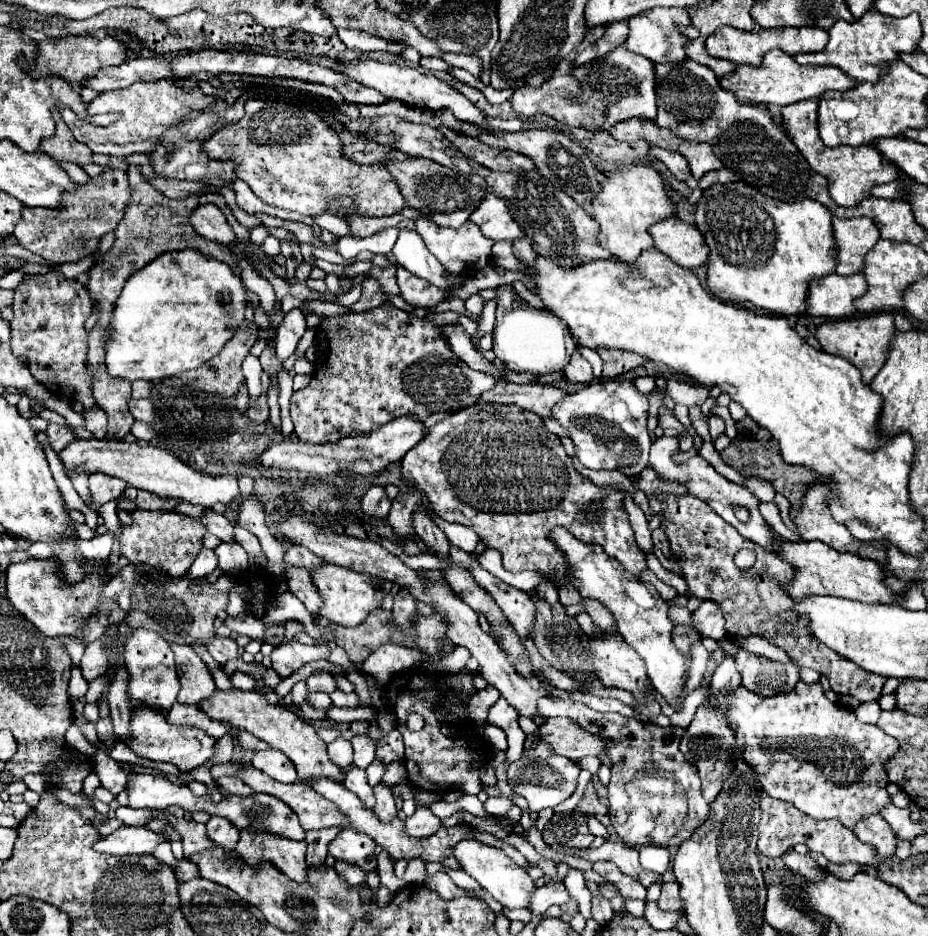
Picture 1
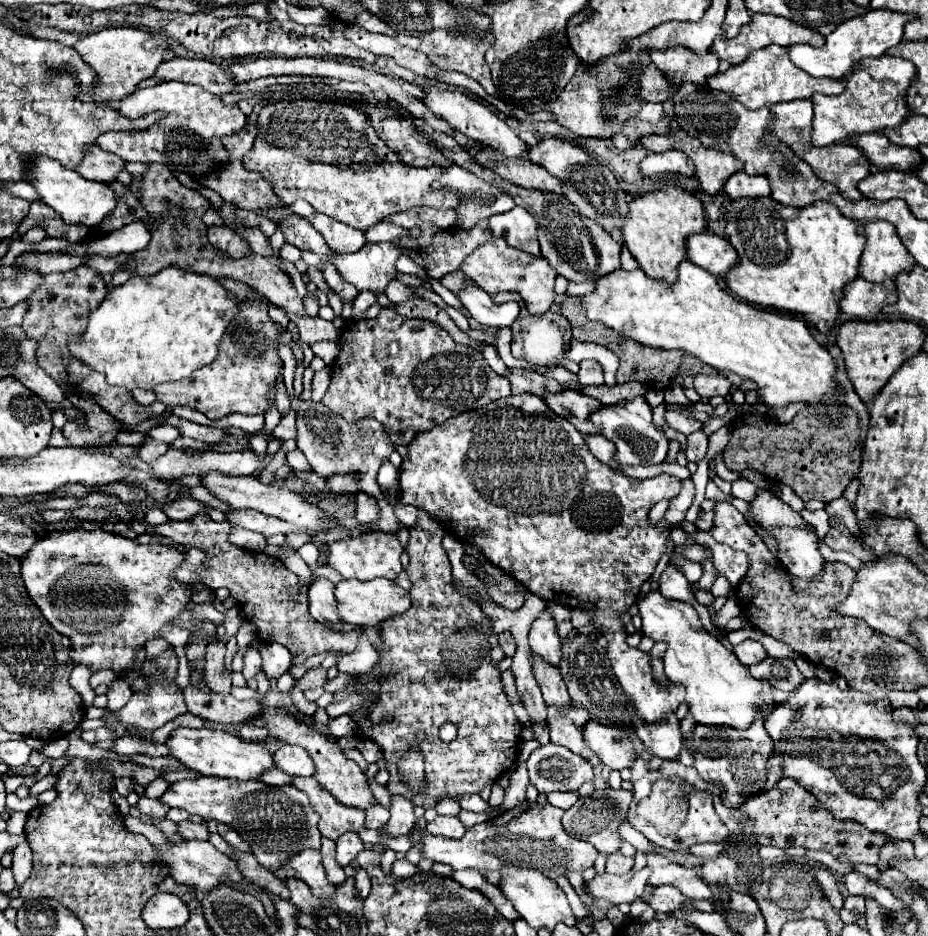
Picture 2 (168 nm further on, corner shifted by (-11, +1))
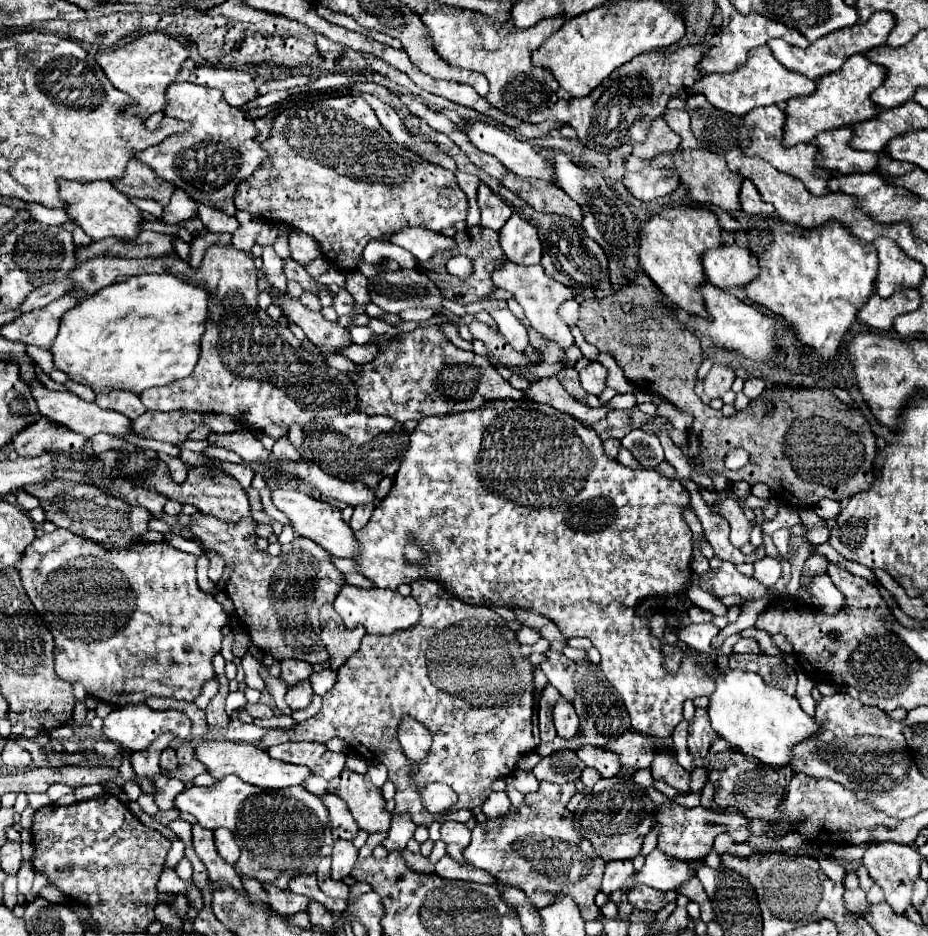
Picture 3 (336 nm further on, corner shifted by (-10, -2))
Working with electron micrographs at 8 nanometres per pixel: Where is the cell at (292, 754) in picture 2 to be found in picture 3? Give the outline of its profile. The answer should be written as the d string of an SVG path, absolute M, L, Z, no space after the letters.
M314 741L282 743L282 745L268 749L268 753L272 759L278 759L278 761L306 765L312 769L314 775L320 775L326 781L340 775L340 771L344 769L344 761L346 761L344 753L332 753L326 749L326 745L320 745Z

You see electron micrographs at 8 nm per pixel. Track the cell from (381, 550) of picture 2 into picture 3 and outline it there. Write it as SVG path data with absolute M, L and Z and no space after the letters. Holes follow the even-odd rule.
M496 399L496 403L484 403L484 407L478 407L472 411L458 411L456 415L434 415L418 423L418 427L410 435L408 451L400 463L400 469L394 477L394 485L388 497L384 497L382 503L374 509L374 515L368 521L368 525L356 531L356 537L360 541L360 555L356 555L354 561L358 563L360 573L366 575L370 581L374 581L376 587L396 589L400 583L414 583L420 579L438 581L454 597L462 599L464 603L486 607L486 601L488 601L494 605L512 605L520 609L530 609L530 611L536 611L552 619L564 637L588 637L602 655L600 669L604 677L622 695L622 701L632 721L632 729L646 733L650 737L664 739L664 737L670 737L674 727L682 721L684 701L688 699L692 701L702 695L712 695L712 689L716 689L716 683L712 677L718 671L714 655L698 653L704 659L704 669L700 669L700 663L694 663L694 657L688 651L684 651L680 669L676 673L666 673L664 655L660 651L660 639L656 639L650 633L650 619L634 615L634 611L640 605L644 605L644 601L664 603L668 597L684 597L688 587L692 585L690 561L692 561L694 547L692 547L692 531L688 523L684 521L686 509L694 511L690 507L688 489L680 481L668 479L654 469L630 469L630 467L624 467L620 461L610 459L602 449L602 439L592 427L580 423L578 419L566 413L556 411L550 405L542 405L534 401ZM408 543L418 545L428 555L428 561L408 563L404 559L404 545Z

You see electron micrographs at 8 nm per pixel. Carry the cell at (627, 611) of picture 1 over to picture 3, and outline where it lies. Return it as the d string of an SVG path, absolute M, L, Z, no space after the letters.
M728 669L726 673L718 671L708 715L712 729L720 733L720 737L738 745L746 755L756 757L772 769L792 767L792 749L820 733L818 723L802 711L794 697L786 695L778 687L766 685L756 673L740 675L734 669Z

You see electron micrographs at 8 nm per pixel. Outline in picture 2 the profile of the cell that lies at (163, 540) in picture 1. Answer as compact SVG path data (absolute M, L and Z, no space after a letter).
M201 514L187 522L163 524L159 526L159 530L185 548L205 550L207 564L199 568L201 580L213 590L219 586L229 588L231 596L241 606L243 616L257 626L259 638L263 642L279 642L287 646L291 656L297 658L295 664L301 664L303 660L321 652L353 652L357 648L357 640L361 634L359 630L333 630L309 616L307 586L301 586L297 576L291 570L287 570L279 558L247 552L239 546L229 544L227 536L233 532L233 526L229 522L215 522L209 516Z

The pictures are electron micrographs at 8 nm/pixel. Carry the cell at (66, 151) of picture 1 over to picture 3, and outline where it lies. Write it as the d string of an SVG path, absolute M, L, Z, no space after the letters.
M132 159L126 167L126 173L122 179L112 181L112 185L128 195L128 197L140 197L140 199L154 199L156 203L160 203L162 207L168 205L172 193L174 193L174 185L160 179L150 167L146 167L144 163L140 163L138 159Z

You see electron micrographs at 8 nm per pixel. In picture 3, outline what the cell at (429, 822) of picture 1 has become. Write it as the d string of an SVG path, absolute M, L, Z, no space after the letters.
M444 821L442 823L442 841L446 843L446 853L456 859L456 861L464 861L462 851L464 847L468 847L470 843L470 829L464 823L456 823L456 821Z

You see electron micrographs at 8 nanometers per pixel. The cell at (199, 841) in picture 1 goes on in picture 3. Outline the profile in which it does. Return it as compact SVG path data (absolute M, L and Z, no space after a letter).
M270 889L270 893L274 893L270 897L270 905L274 911L278 911L280 915L296 915L300 911L308 909L308 899L304 899L302 895L296 895L292 891L280 891L280 889Z

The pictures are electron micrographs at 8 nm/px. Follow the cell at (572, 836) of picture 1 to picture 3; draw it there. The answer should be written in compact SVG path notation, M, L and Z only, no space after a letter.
M628 771L622 777L616 775L612 779L600 779L594 785L592 793L588 793L580 801L574 813L574 827L584 839L592 841L596 853L604 861L638 857L644 835L652 829L658 813L658 805L654 805L652 799L646 795L646 789L630 779L632 773L634 771Z

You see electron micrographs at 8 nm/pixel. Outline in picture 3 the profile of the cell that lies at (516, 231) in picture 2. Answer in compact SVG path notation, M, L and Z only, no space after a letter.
M514 213L500 231L500 245L508 261L522 265L536 265L542 257L542 245L534 225Z

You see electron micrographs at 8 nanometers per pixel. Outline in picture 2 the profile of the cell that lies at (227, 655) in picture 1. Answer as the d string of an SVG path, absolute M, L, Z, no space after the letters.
M247 648L245 652L245 658L243 658L243 676L249 680L257 674L257 670L261 668L261 656L259 656L259 650L255 648Z

